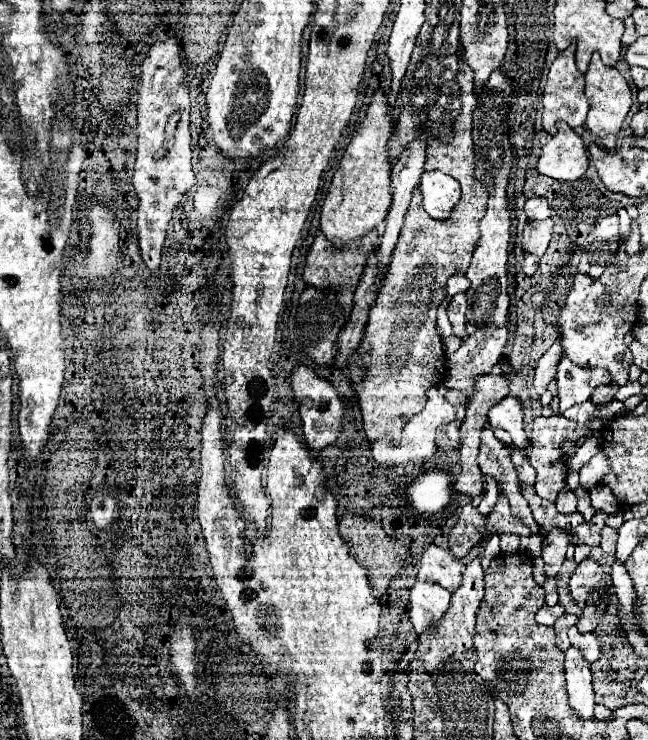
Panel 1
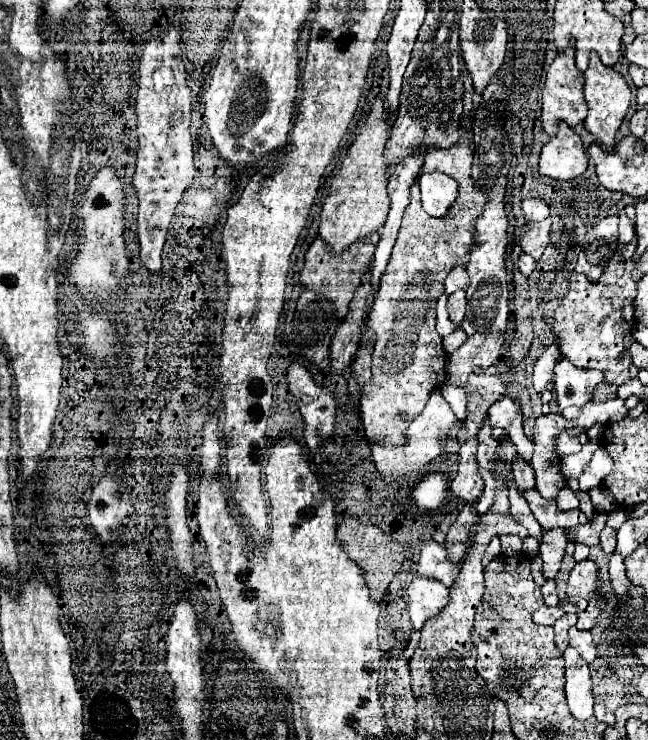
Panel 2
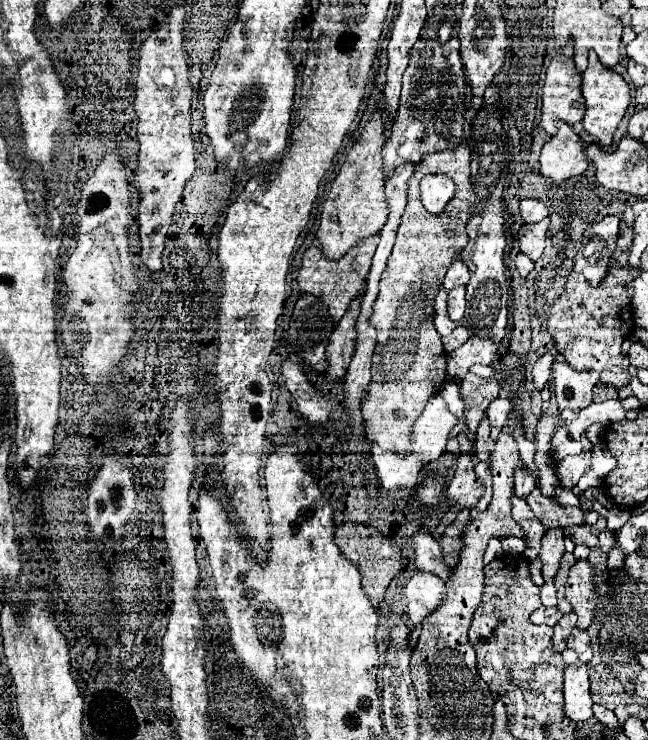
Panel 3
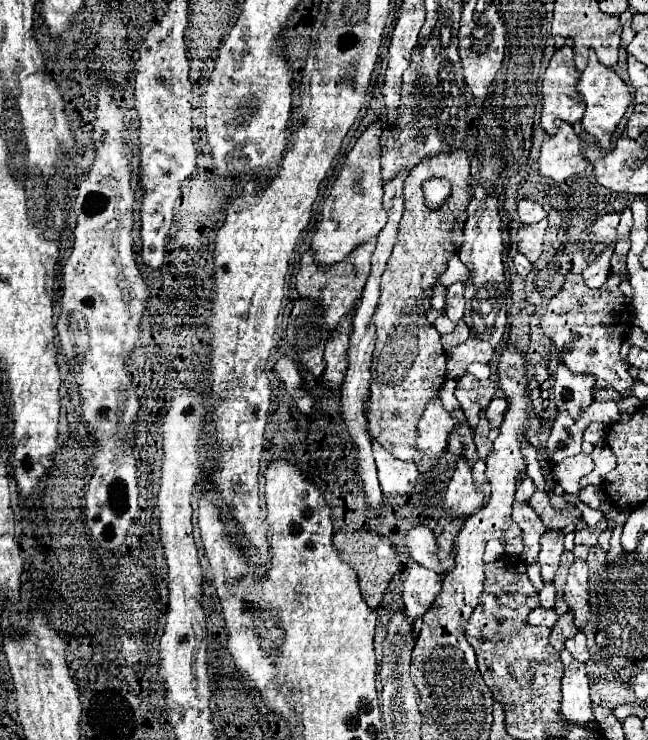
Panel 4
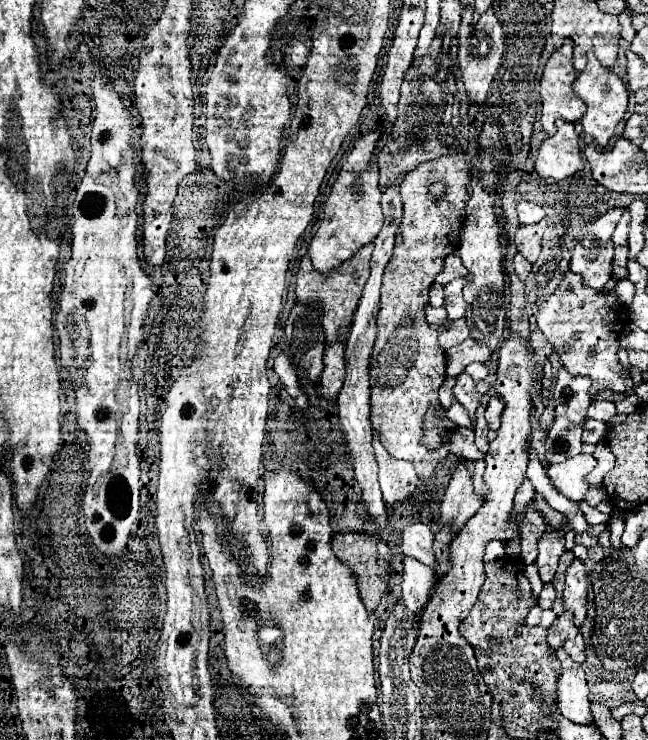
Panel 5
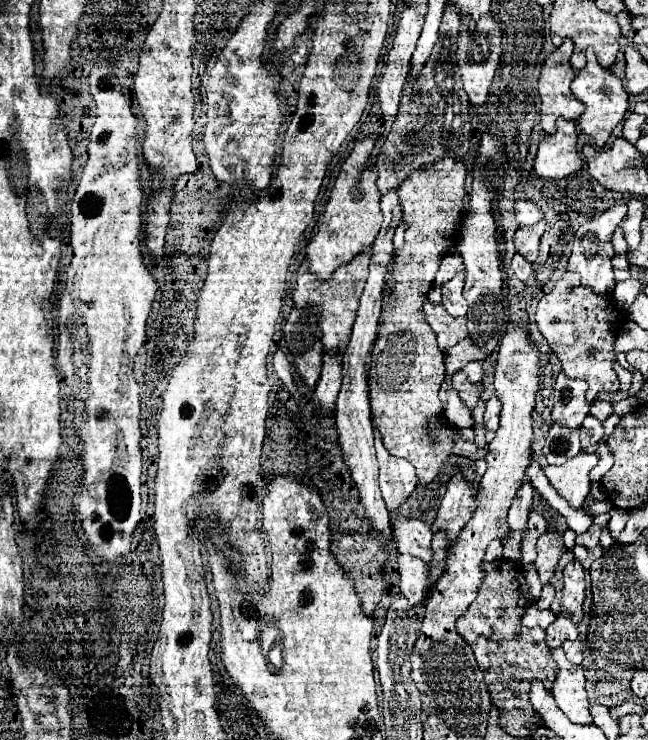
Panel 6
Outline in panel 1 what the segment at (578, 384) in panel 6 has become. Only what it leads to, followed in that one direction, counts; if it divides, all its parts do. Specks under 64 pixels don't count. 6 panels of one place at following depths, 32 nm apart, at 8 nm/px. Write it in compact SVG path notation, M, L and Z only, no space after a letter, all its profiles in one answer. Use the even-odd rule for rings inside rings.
M566 356L558 364L556 372L560 408L570 408L590 400L592 390L600 384L608 384L608 372L602 368L580 368L572 364Z

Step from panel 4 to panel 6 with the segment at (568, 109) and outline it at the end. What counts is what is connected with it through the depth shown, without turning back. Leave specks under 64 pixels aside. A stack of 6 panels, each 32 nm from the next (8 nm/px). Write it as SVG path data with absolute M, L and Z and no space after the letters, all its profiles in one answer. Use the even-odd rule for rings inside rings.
M566 38L560 48L546 56L540 78L538 78L538 92L542 100L542 130L552 134L556 118L576 120L584 112L584 104L578 102L570 92L570 82L576 76L570 68L570 54L572 54L572 40Z

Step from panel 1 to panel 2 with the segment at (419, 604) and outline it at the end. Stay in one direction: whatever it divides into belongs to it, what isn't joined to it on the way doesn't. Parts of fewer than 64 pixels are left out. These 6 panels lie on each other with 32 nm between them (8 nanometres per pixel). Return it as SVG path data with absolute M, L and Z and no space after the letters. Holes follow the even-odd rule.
M414 574L414 580L408 586L408 608L410 620L416 630L424 626L424 622L440 612L448 602L448 588L434 578L424 578Z

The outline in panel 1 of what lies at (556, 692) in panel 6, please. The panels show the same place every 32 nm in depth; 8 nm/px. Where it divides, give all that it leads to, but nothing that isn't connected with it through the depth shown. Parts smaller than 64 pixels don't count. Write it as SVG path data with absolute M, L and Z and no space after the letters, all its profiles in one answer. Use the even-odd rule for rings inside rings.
M570 646L566 652L566 692L568 702L574 714L582 720L588 720L594 712L594 690L592 690L592 674L590 662L586 662L578 648Z

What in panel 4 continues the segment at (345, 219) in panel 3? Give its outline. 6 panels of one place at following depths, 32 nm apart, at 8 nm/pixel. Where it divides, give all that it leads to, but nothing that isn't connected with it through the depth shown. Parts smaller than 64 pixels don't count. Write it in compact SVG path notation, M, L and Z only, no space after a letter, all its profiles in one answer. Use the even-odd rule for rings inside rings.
M380 124L368 126L368 130L356 140L354 148L346 156L346 162L332 184L330 196L324 200L322 222L312 238L310 250L318 264L330 266L342 262L354 248L378 236L380 228L386 224L386 212L382 208L382 178L380 178Z

